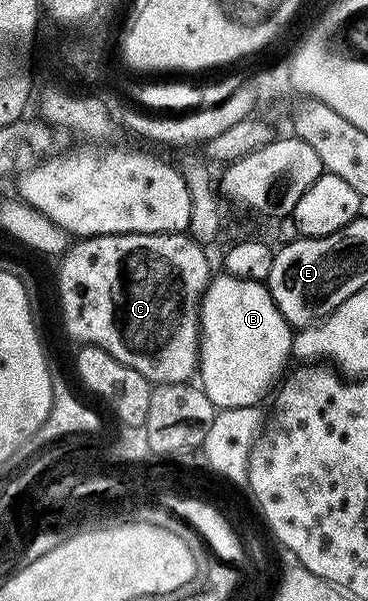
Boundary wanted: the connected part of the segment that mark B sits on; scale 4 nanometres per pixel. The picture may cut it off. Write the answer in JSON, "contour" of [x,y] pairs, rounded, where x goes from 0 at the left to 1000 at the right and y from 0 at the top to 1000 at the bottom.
{"contour":[[[614,453],[598,459],[571,466],[546,499],[541,634],[592,682],[688,677],[715,669],[720,652],[777,619],[799,549],[785,547],[788,529],[747,511],[728,473],[663,468]]]}

